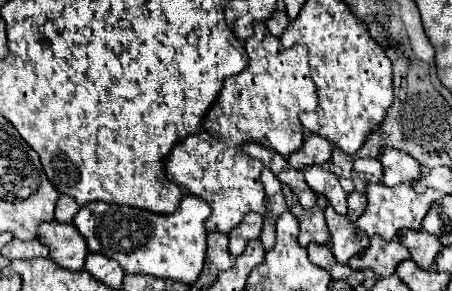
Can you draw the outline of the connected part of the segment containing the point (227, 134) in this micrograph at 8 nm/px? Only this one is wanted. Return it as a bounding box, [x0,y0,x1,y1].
[165,22,317,234]

